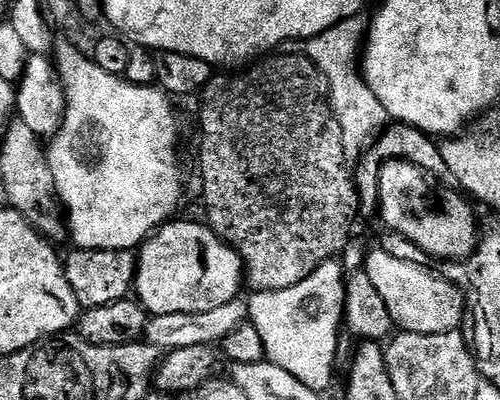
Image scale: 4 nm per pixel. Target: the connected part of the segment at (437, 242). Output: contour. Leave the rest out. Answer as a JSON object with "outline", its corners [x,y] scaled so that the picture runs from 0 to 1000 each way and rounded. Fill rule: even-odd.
{"outline":[[[784,400],[768,408],[758,428],[758,515],[756,538],[766,538],[772,565],[784,580],[824,600],[828,610],[856,643],[878,648],[878,655],[900,655],[904,650],[930,650],[950,628],[952,610],[958,608],[962,590],[950,583],[950,530],[944,503],[932,488],[916,478],[902,480],[878,510],[878,533],[868,540],[854,530],[848,540],[828,540],[822,533],[820,490],[828,480],[838,480],[846,470],[850,433],[844,420],[830,410],[820,410],[808,400]]]}

